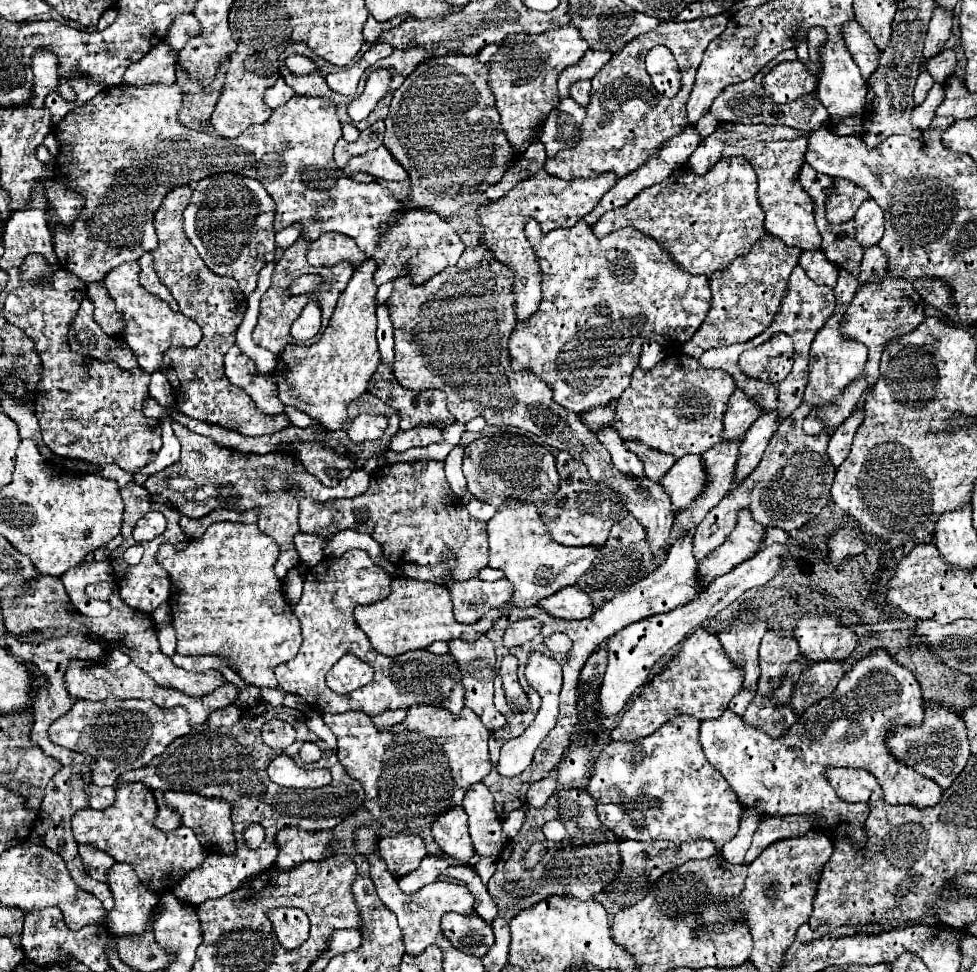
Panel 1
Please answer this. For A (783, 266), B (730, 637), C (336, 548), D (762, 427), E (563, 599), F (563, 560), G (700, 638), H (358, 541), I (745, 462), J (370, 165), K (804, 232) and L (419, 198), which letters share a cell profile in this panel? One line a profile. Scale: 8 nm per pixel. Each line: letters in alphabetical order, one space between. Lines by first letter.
A
B
C H
D I
E
F
G
J
K
L

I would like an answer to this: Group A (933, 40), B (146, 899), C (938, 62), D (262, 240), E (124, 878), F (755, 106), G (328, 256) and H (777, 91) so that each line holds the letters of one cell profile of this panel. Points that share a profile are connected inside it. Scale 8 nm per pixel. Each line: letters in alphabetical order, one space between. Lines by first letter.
A
B E
C
D
F
G
H

